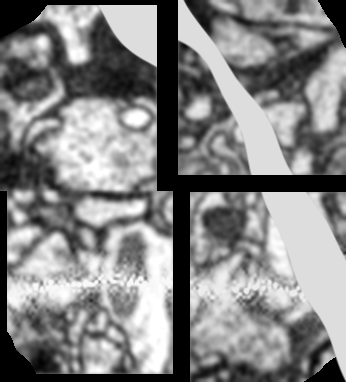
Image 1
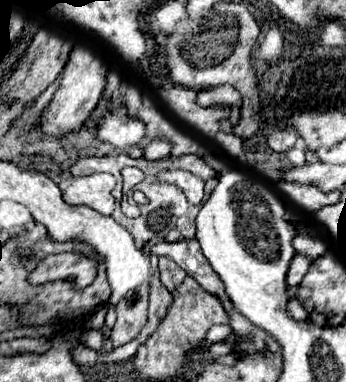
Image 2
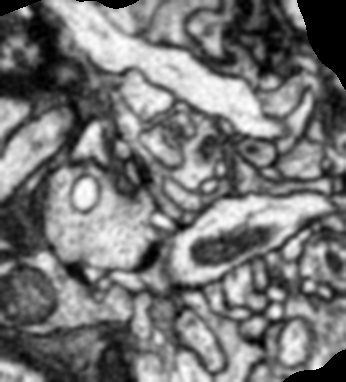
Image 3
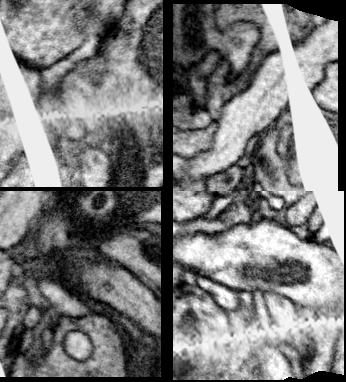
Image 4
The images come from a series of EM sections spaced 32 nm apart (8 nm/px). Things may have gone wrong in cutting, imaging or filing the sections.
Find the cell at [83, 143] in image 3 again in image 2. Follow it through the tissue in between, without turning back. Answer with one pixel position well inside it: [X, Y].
[122, 134]

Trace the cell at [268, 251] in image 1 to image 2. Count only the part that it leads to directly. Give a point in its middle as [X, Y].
[39, 194]

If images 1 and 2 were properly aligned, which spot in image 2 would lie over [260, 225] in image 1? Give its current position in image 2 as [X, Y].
[134, 235]

